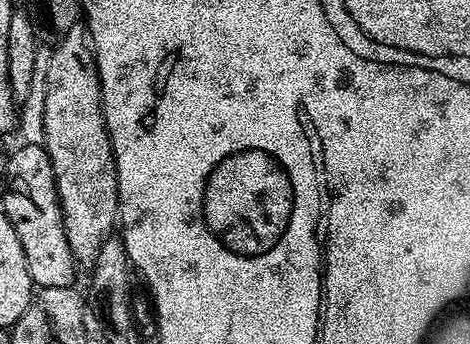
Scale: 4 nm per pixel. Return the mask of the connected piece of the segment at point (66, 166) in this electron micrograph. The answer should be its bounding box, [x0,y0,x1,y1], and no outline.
[42,25,119,267]

